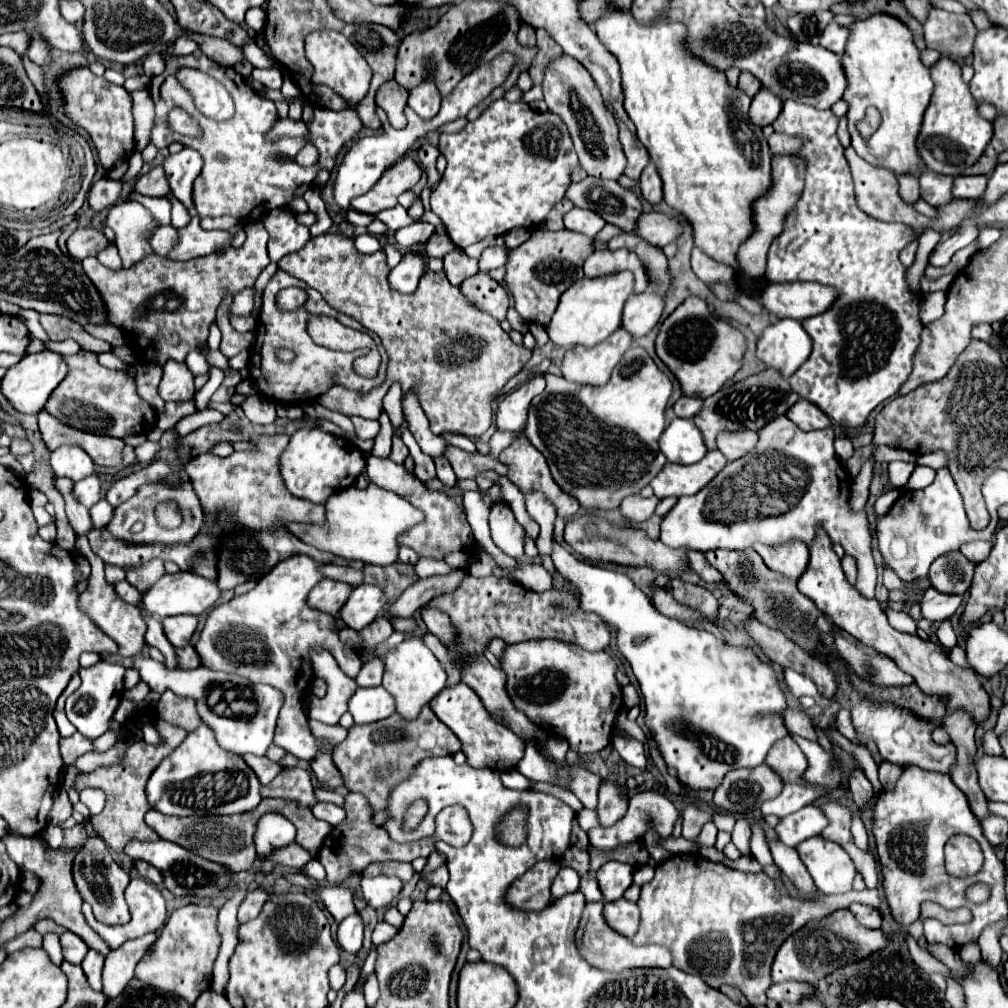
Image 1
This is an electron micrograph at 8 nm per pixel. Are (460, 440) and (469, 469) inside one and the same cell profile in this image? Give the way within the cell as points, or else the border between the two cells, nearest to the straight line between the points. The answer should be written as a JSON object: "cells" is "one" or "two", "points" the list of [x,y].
{"cells":"two","points":[[450,444],[453,444],[455,447],[458,447],[459,449],[462,449],[463,451],[470,453],[471,455],[474,455],[477,452]]}

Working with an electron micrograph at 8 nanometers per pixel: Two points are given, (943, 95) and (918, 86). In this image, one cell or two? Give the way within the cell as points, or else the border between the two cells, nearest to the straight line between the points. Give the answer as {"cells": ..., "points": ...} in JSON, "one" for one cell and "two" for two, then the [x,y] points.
{"cells":"two","points":[[925,170],[923,158],[919,155],[917,139],[919,138],[925,111],[931,102],[934,91],[930,68]]}

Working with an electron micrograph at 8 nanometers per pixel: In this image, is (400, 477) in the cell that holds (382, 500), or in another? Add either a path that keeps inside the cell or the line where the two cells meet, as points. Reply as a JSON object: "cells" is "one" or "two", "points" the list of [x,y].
{"cells":"two","points":[[370,482],[386,490],[394,491],[397,495],[407,499],[417,509],[423,510],[423,513]]}

